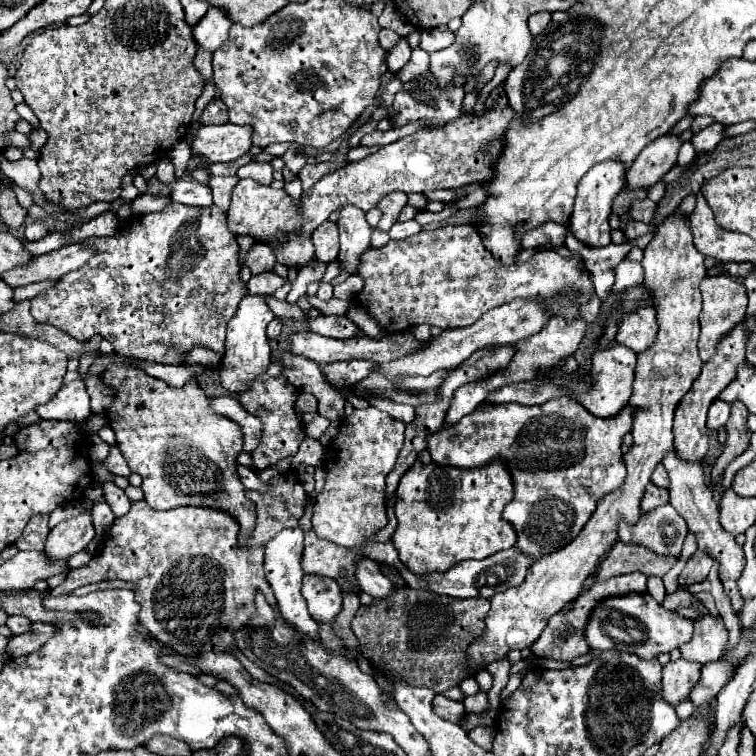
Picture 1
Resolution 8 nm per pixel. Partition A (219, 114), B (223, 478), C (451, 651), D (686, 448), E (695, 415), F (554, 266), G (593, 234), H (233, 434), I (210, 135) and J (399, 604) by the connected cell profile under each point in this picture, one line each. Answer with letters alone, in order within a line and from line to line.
A
B H
C J
D E
F
G
I

